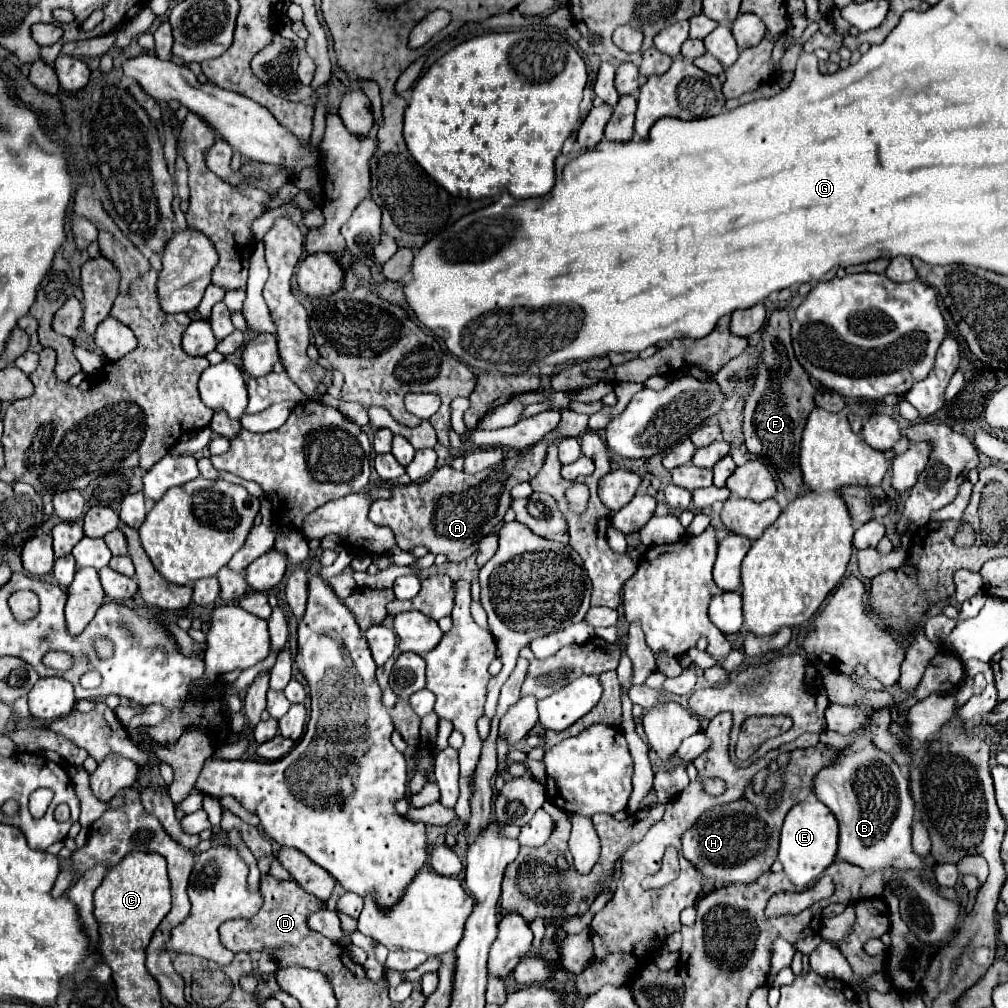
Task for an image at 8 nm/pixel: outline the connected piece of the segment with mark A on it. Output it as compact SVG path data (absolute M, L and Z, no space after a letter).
M547 435L525 453L509 457L497 467L489 467L477 475L443 465L441 469L435 469L421 485L393 485L389 499L379 499L371 505L369 519L377 525L391 527L401 549L423 545L435 555L443 553L451 563L461 563L477 551L479 539L501 523L505 511L509 509L513 485L529 481L537 475L541 463L545 461L547 447L553 443L553 435Z

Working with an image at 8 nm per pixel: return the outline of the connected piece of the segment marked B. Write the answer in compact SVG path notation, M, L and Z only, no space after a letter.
M857 701L853 705L831 703L825 711L827 729L841 735L855 735L849 753L841 753L829 767L823 767L813 779L815 797L825 803L839 821L837 859L853 863L863 871L885 869L915 869L933 865L935 859L919 857L911 845L911 827L915 823L915 803L909 795L909 781L889 753L871 743L871 733L865 731L873 707Z

